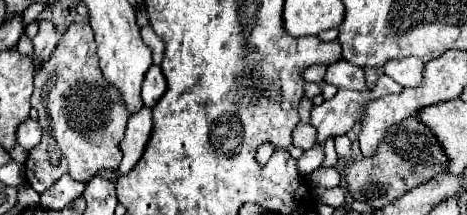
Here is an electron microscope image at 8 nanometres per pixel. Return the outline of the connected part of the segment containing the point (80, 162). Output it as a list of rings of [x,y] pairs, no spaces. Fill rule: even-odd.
[[[70,24],[68,30],[64,32],[62,40],[54,48],[50,60],[46,60],[36,70],[31,106],[38,111],[38,122],[44,129],[40,144],[34,150],[28,152],[28,160],[26,160],[26,180],[28,180],[28,184],[36,192],[48,190],[62,174],[70,174],[74,180],[88,182],[100,168],[118,168],[120,166],[120,162],[122,162],[120,142],[124,140],[124,130],[126,130],[128,114],[126,114],[126,108],[122,106],[122,98],[118,98],[118,92],[112,86],[106,86],[106,82],[102,82],[102,74],[98,70],[98,58],[96,58],[94,32],[92,32],[92,28],[88,24]],[[52,76],[56,76],[58,82],[56,82],[54,90],[50,92],[50,96],[46,100],[46,106],[42,106],[42,98],[40,98],[42,86]],[[50,136],[56,138],[60,150],[62,150],[60,166],[50,166],[50,162],[48,162],[48,150],[46,148],[48,148]]]

